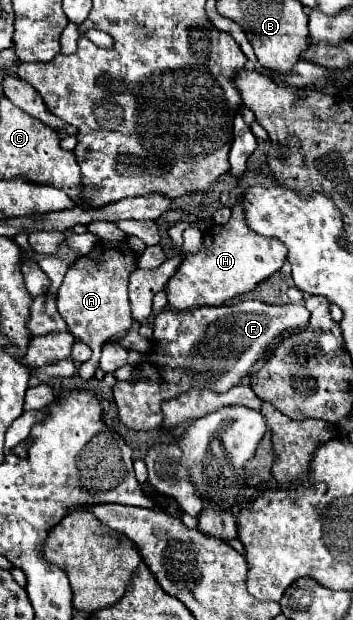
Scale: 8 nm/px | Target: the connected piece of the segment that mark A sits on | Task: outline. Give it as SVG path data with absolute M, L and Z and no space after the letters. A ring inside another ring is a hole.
M127 237L119 241L101 241L95 249L69 267L57 293L57 309L65 319L69 333L91 347L91 358L78 369L83 380L94 377L101 356L101 347L115 337L115 333L133 325L127 289L133 269L137 269L137 255L131 249ZM95 256L95 257L90 257Z

